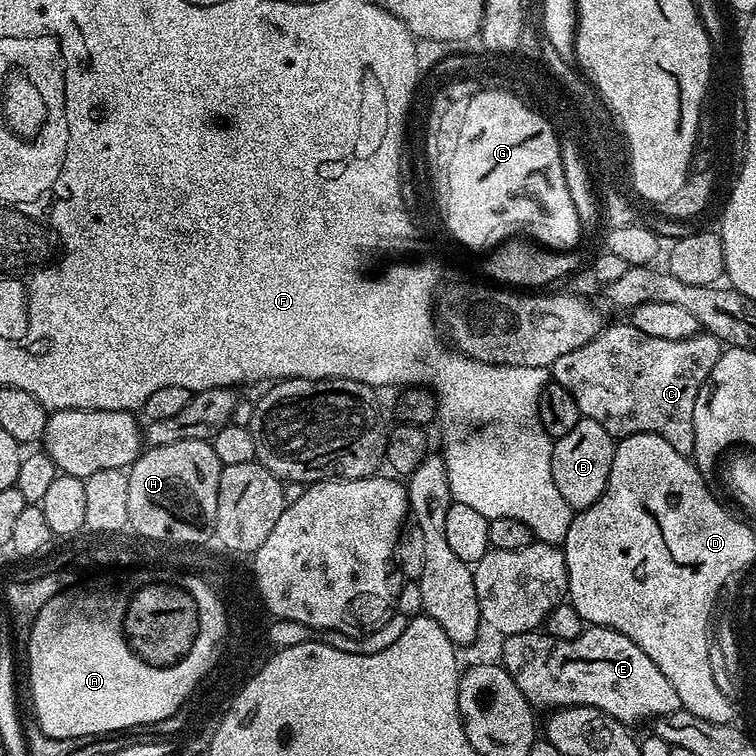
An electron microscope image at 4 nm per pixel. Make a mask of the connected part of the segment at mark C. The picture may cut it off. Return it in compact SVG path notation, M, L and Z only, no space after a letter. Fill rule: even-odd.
M630 322L609 323L595 338L586 342L586 346L578 346L578 350L570 350L570 354L562 354L562 358L555 360L550 369L550 376L555 383L562 386L562 390L574 394L574 402L578 402L578 410L583 419L598 422L598 426L606 429L613 438L623 438L634 434L654 434L658 438L666 438L666 442L670 442L670 446L674 446L674 450L678 450L678 454L691 457L694 450L694 402L698 398L700 387L708 380L708 375L714 370L721 351L722 345L719 338L711 336L706 331L701 331L690 338L675 340L674 338L654 338L651 334L642 334L642 330L638 330Z

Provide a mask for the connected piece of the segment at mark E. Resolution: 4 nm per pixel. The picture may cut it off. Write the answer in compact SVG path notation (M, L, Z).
M585 627L582 634L573 640L559 640L543 631L523 632L503 637L499 659L510 678L522 690L522 694L533 709L569 708L570 706L594 706L623 724L636 726L639 720L651 721L657 716L669 716L671 712L681 711L678 690L670 686L666 674L650 662L650 658L626 634L609 628Z

